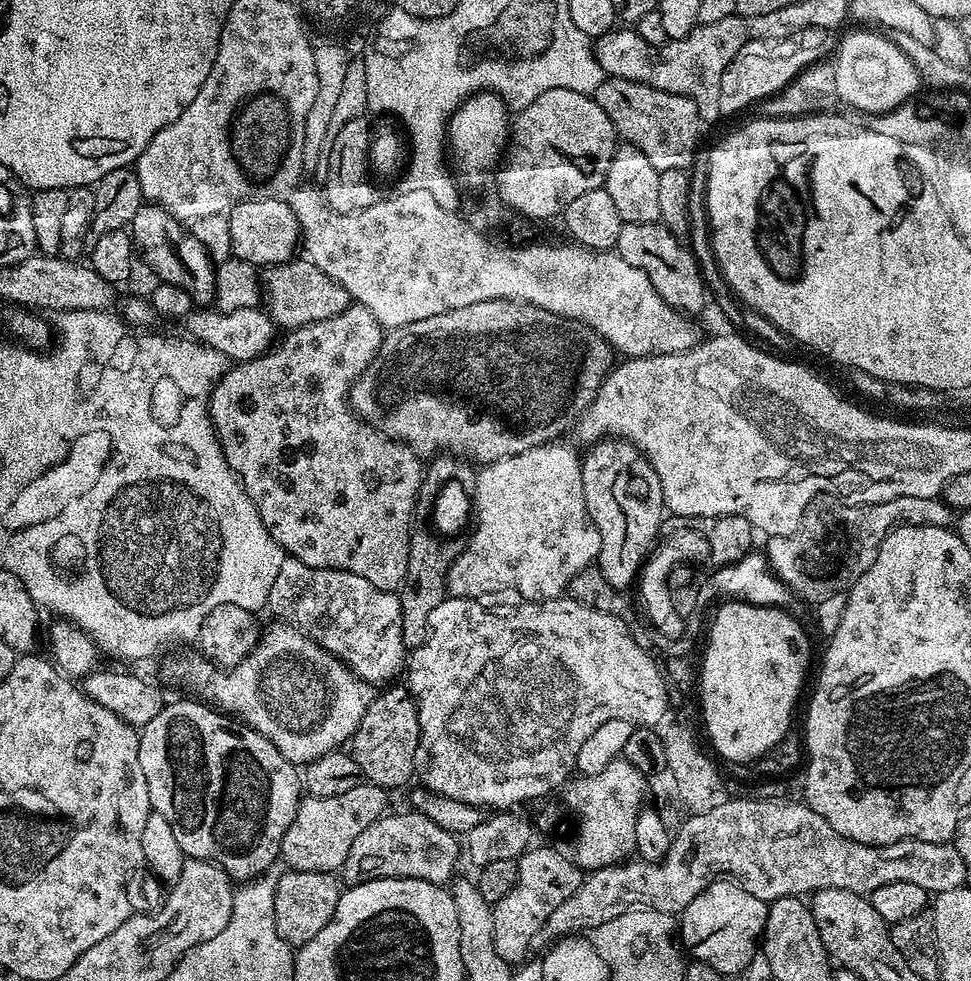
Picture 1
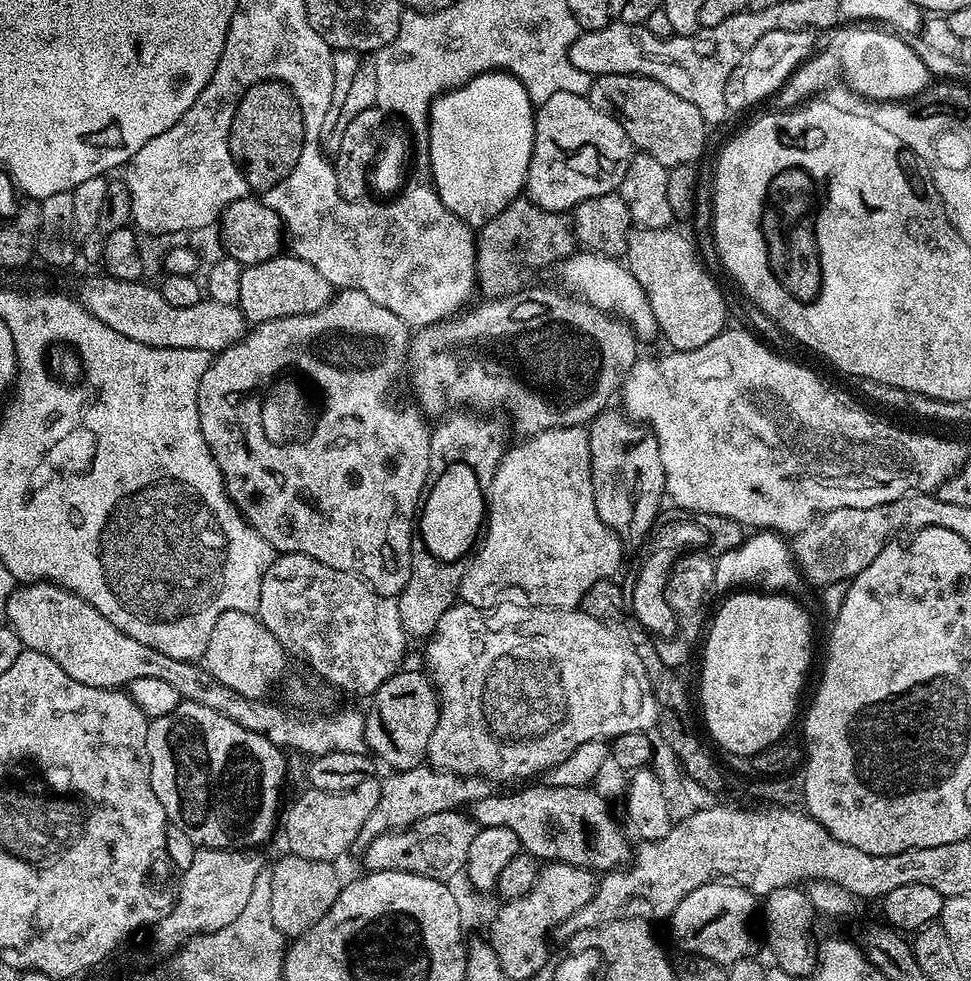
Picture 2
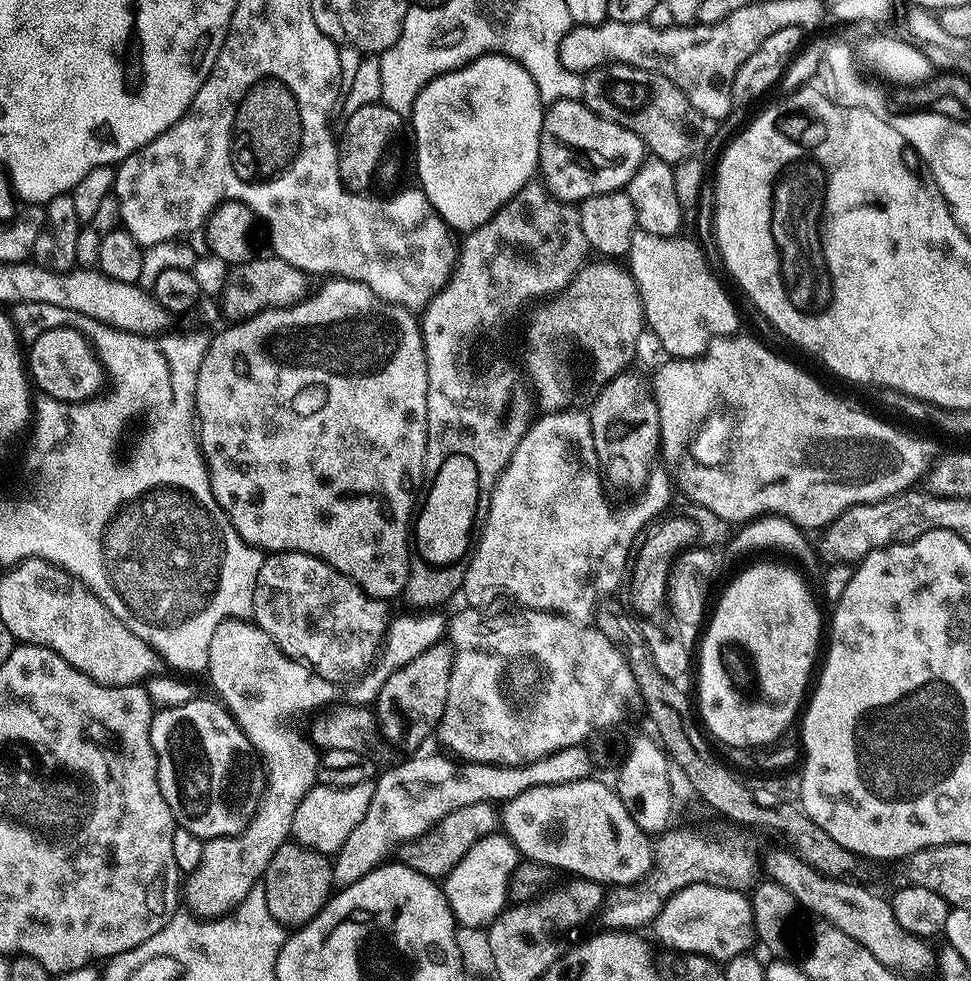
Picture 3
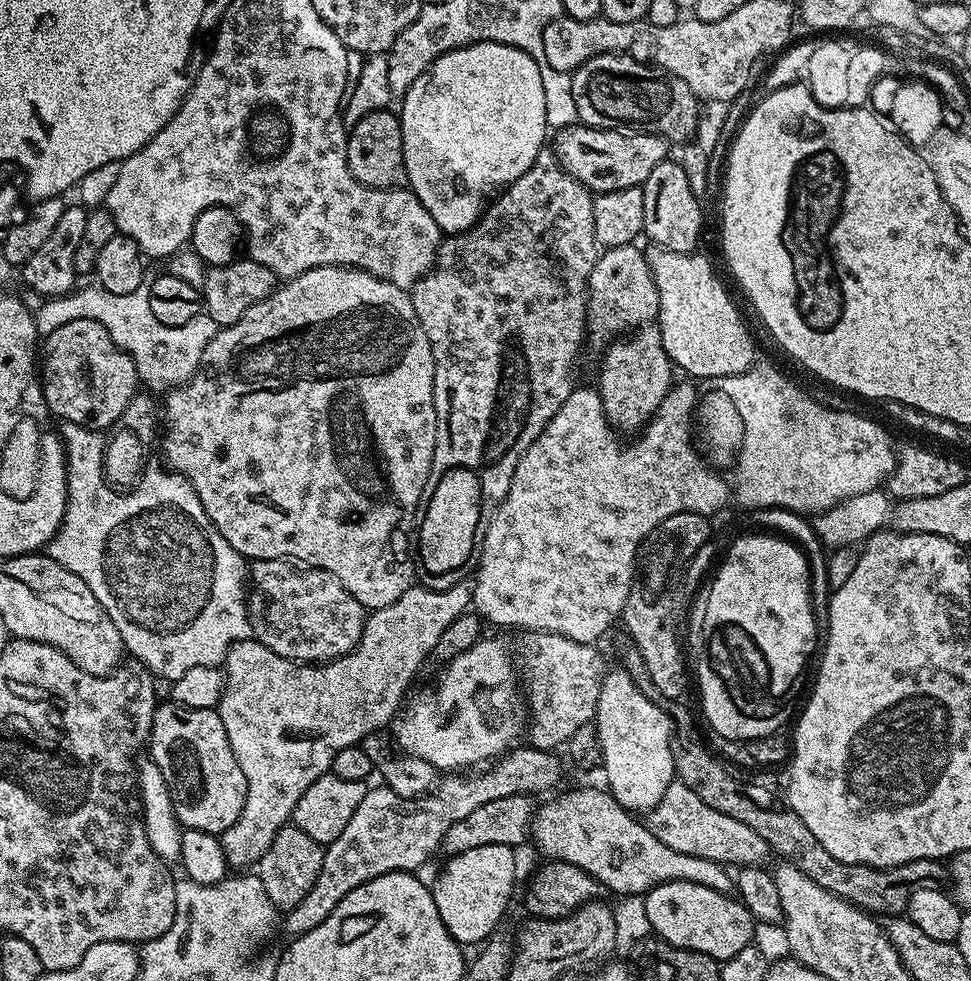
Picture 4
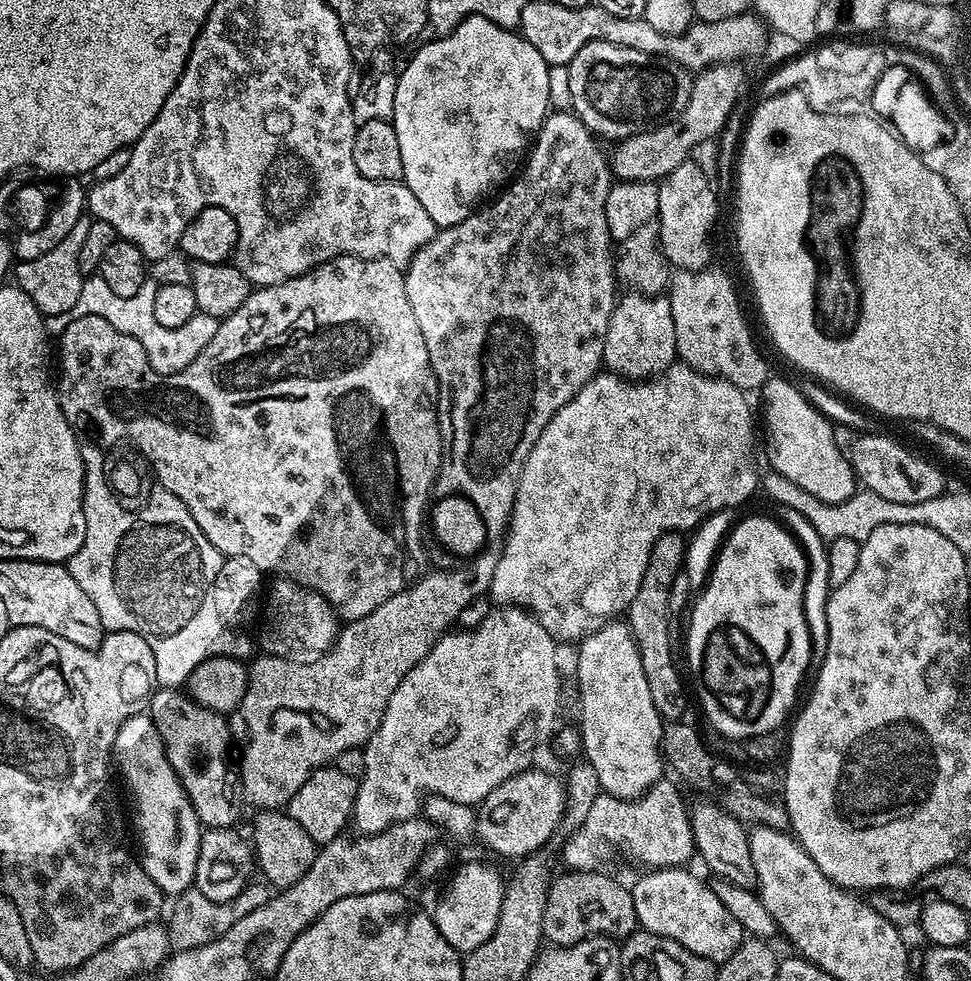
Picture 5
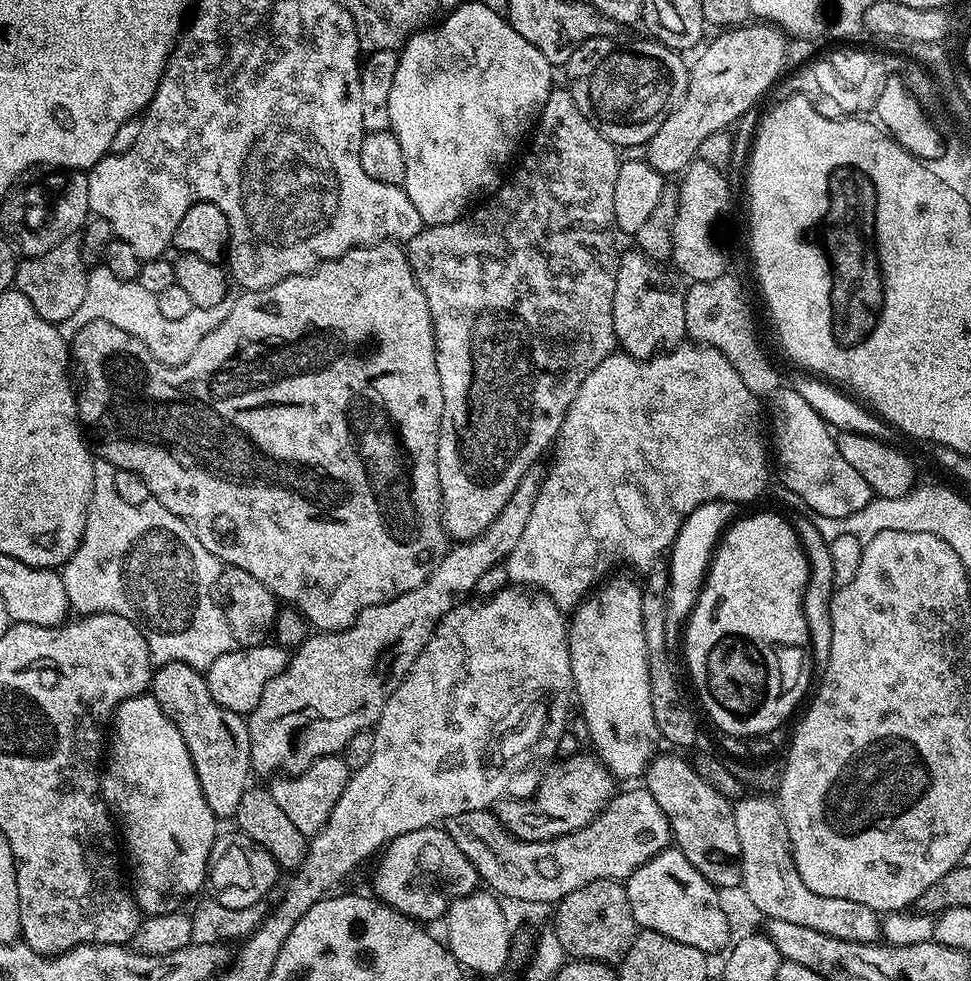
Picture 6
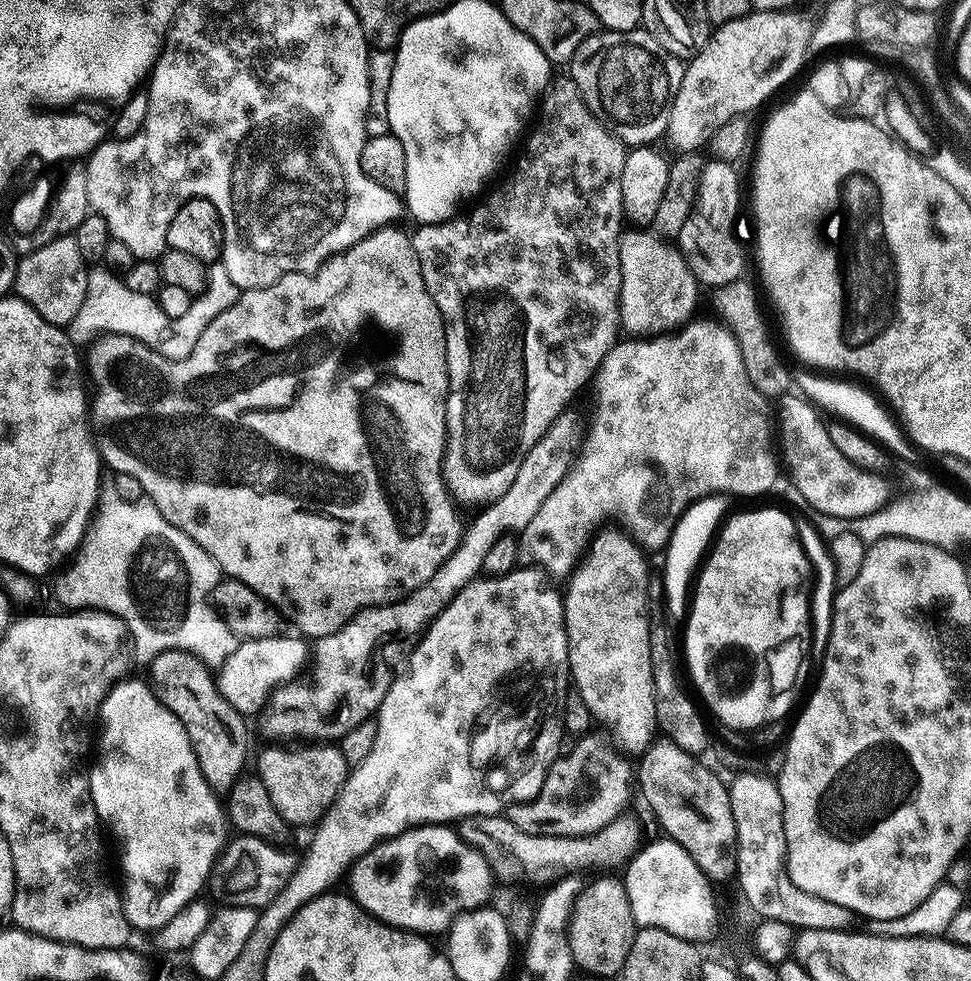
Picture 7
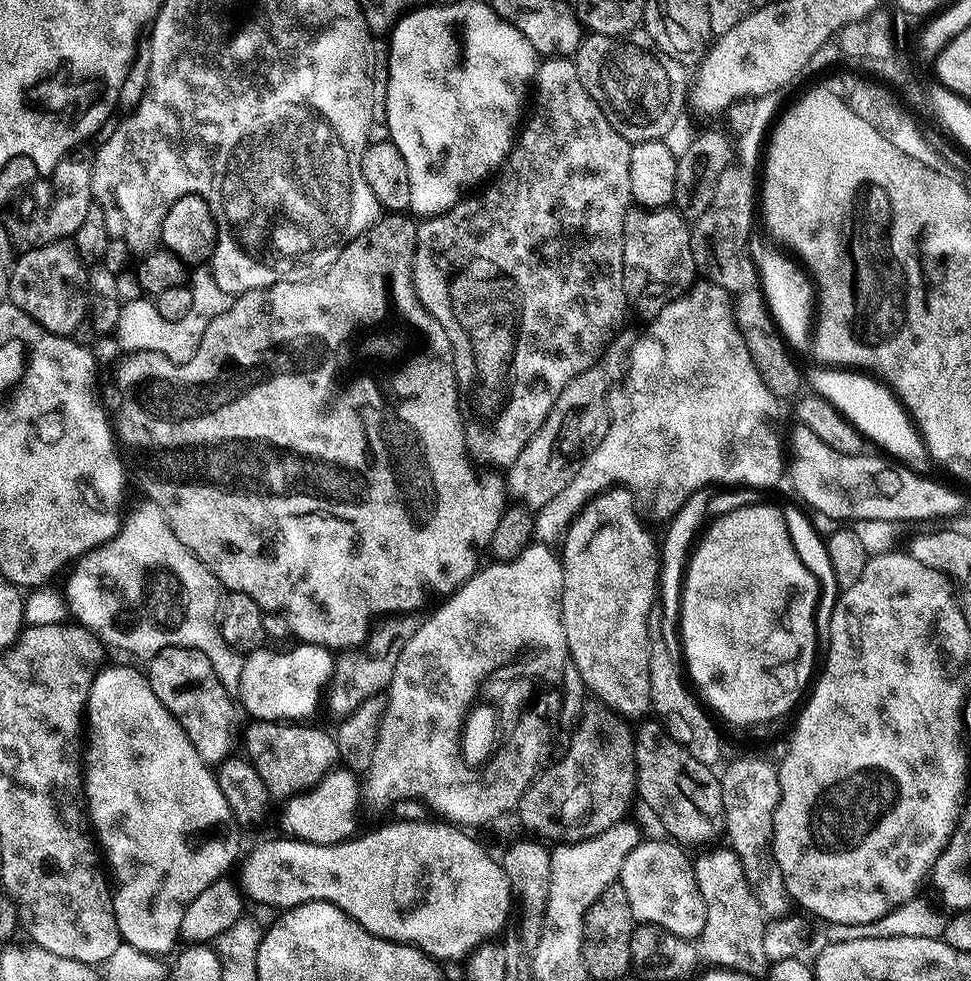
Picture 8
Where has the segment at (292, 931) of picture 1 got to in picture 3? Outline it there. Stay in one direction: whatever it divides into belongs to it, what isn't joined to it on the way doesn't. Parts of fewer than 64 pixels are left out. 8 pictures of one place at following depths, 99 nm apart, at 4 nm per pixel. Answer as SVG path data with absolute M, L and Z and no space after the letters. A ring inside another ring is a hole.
M289 842L274 850L274 858L270 858L270 866L266 866L262 883L266 890L266 906L270 906L270 914L274 914L279 924L309 924L333 893L332 860L306 846Z

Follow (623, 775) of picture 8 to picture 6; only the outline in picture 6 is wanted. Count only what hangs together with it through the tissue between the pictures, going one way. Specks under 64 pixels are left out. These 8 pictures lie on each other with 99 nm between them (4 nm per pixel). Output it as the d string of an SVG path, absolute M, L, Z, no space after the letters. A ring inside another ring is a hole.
M582 750L574 758L557 759L547 769L540 785L530 796L523 800L502 800L495 805L494 811L498 819L504 824L507 832L512 833L520 840L553 840L555 836L565 836L586 827L599 812L604 811L608 801L616 795L618 784L608 768L600 761L600 757Z

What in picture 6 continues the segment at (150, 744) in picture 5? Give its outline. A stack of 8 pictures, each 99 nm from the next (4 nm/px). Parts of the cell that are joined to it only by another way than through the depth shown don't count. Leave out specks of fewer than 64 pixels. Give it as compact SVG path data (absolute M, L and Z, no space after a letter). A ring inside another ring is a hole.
M150 694L135 696L129 700L123 700L117 706L115 713L110 721L110 747L106 752L106 763L102 768L100 778L100 790L104 793L104 800L108 804L109 809L114 813L115 819L124 823L124 832L122 828L122 840L128 843L128 852L132 855L132 880L134 885L134 895L136 904L140 908L144 916L157 916L158 914L166 914L167 912L177 911L179 900L184 900L187 896L192 896L196 891L203 889L206 884L208 874L208 859L210 858L210 850L214 846L218 835L218 817L210 810L210 806L206 806L206 798L202 794L202 786L198 782L198 774L194 770L194 762L190 762L190 750L186 750L186 742L182 742L182 734L178 730L178 726L174 726L174 722L170 722L170 718L166 718L166 714L158 706L158 702Z

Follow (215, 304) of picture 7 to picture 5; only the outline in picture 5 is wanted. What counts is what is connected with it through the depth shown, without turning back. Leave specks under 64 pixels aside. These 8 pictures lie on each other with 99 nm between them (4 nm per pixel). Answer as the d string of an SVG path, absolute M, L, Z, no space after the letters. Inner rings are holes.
M93 274L85 279L82 294L78 294L78 302L74 302L72 309L69 312L47 317L46 324L49 329L63 330L66 326L70 326L70 322L74 318L86 314L98 314L98 318L106 318L106 322L110 322L110 326L114 326L114 330L118 330L122 334L130 334L130 338L138 338L138 342L142 342L142 350L152 369L162 376L169 376L186 370L186 366L190 366L190 362L194 362L194 358L198 358L198 354L202 354L202 350L206 350L210 338L214 338L214 334L218 334L220 321L204 312L197 312L190 318L190 322L182 322L182 326L177 328L162 326L162 322L158 322L158 318L154 318L156 290L157 285L146 282L142 286L142 290L138 290L138 294L134 294L130 298L122 298L122 294L114 294L114 290L110 290L110 286L106 286L102 277Z

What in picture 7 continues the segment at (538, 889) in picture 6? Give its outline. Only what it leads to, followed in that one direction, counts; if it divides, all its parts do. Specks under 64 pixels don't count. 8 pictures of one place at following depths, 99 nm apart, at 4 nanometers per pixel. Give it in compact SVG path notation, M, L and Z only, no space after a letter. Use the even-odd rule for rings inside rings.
M631 814L619 816L602 830L589 836L535 836L518 830L507 815L467 816L459 821L460 837L471 848L477 848L486 858L493 877L500 882L520 882L523 876L532 880L559 878L576 870L576 867L588 868L594 864L620 864L632 859L641 847L640 832L636 829L636 820Z

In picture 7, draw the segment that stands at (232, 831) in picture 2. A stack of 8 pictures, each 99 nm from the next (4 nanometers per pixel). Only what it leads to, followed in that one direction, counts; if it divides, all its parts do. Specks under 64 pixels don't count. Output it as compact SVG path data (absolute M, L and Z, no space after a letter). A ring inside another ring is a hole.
M166 650L159 652L147 665L152 693L182 722L190 738L190 746L198 758L198 766L217 794L227 793L237 777L244 771L244 763L249 763L248 728L245 717L240 715L220 692L220 686L213 669L209 668L193 652L186 650Z

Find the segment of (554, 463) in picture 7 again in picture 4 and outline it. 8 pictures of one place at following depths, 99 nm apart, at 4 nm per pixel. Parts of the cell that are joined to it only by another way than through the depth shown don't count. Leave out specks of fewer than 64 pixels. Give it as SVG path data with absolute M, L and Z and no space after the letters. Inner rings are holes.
M468 582L455 584L441 592L431 586L414 586L406 590L398 602L375 609L365 619L362 638L355 652L327 661L323 666L282 658L255 638L239 640L228 649L222 665L224 693L218 711L222 726L226 726L230 750L234 750L234 758L238 758L242 774L246 774L246 802L242 806L242 814L234 826L219 833L229 869L244 870L247 864L259 865L262 854L266 854L274 840L274 834L291 821L298 798L302 798L318 778L329 775L334 754L338 754L338 750L357 747L366 737L393 723L409 695L408 687L416 671L423 666L427 656L435 653L442 630L446 630L454 618L469 611L471 603L472 584Z

